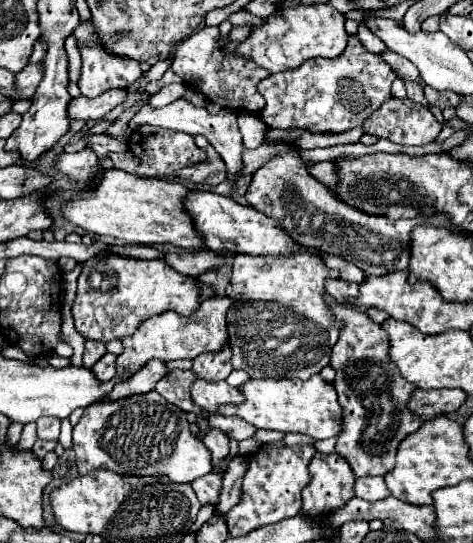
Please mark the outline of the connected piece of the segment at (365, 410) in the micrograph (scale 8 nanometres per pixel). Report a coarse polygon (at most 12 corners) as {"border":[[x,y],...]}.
{"border":[[327,303],[345,329],[331,353],[347,415],[335,453],[355,477],[387,475],[427,421],[391,363],[389,335]]}

